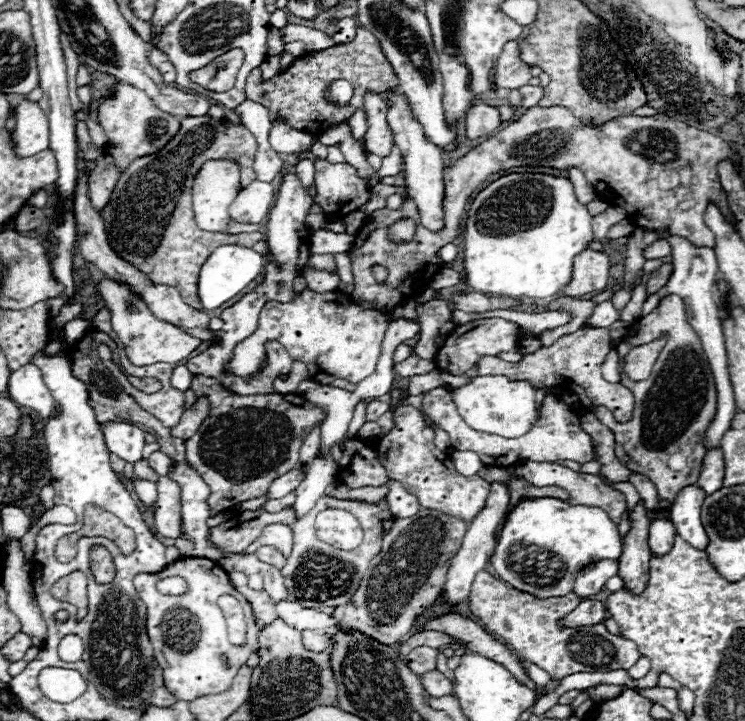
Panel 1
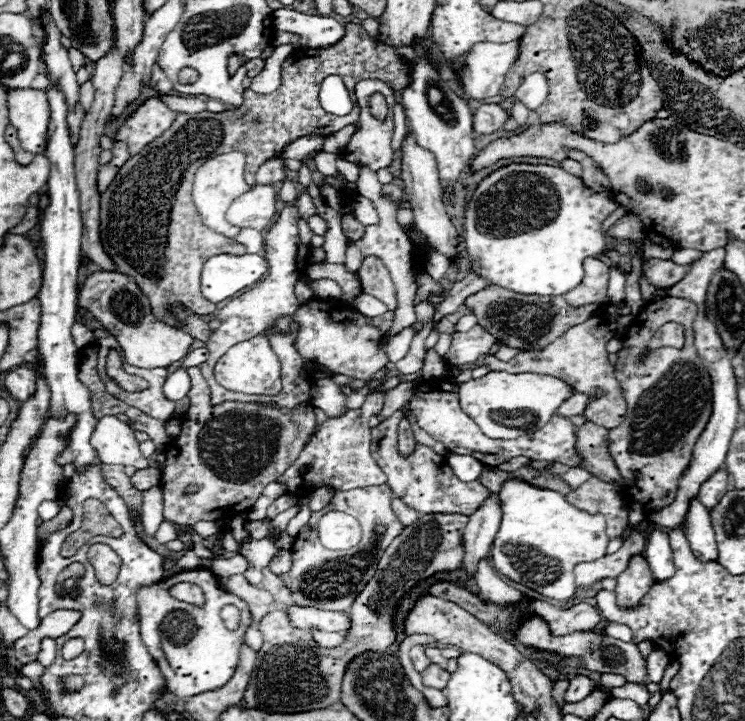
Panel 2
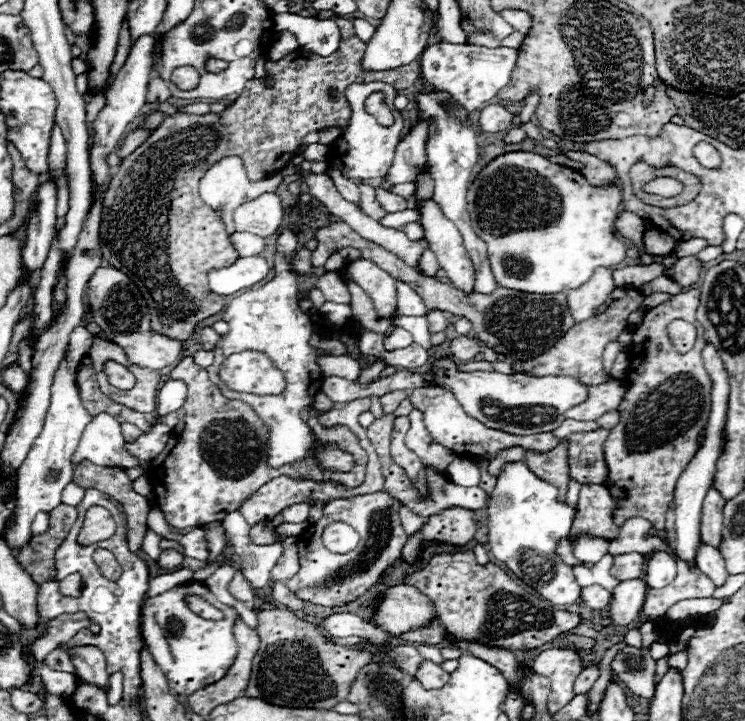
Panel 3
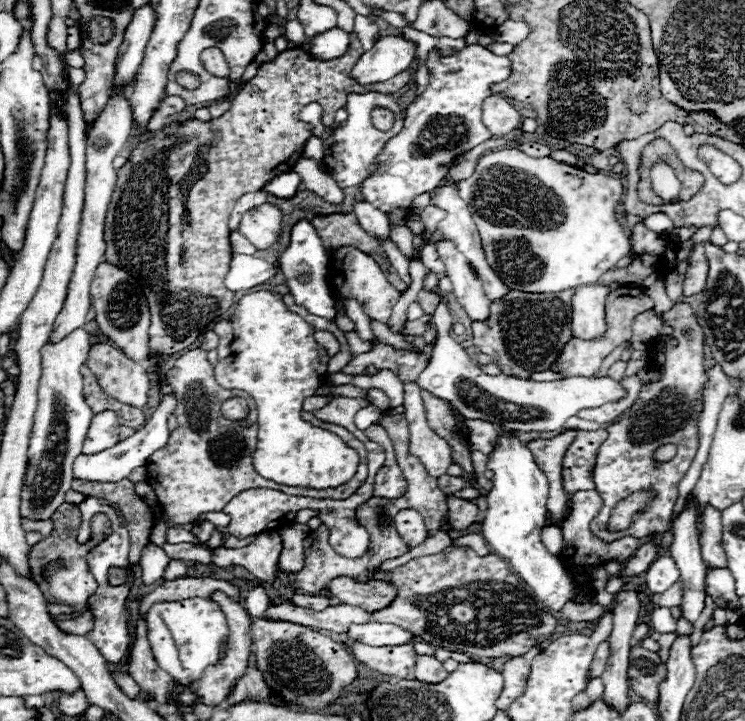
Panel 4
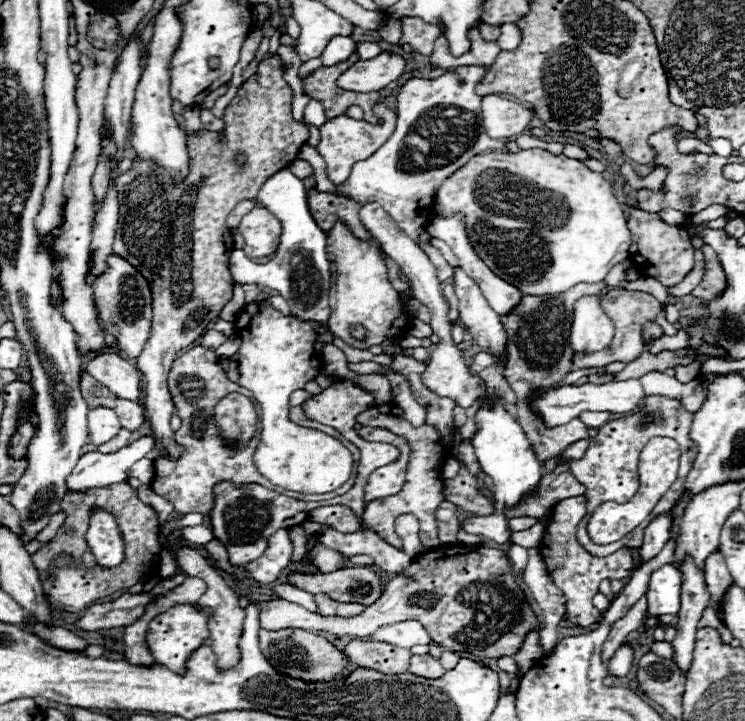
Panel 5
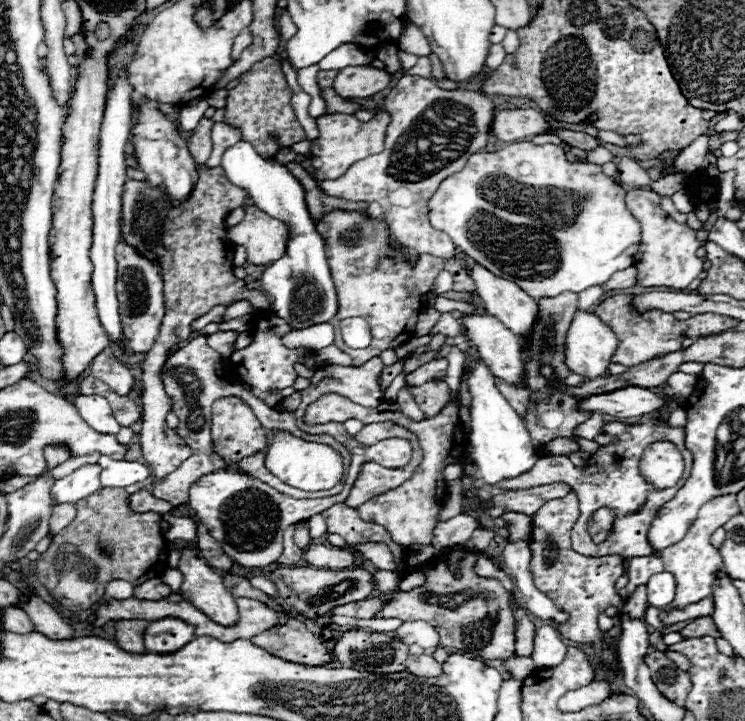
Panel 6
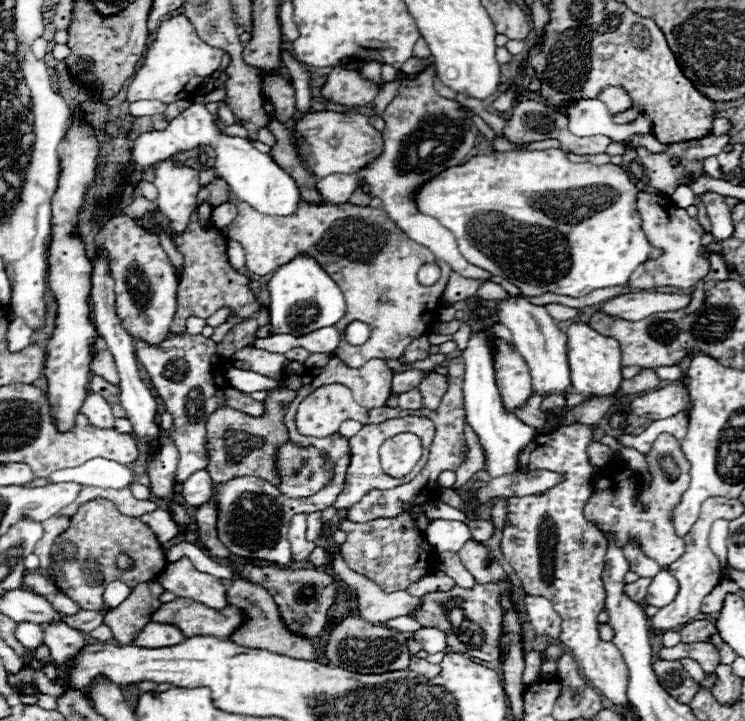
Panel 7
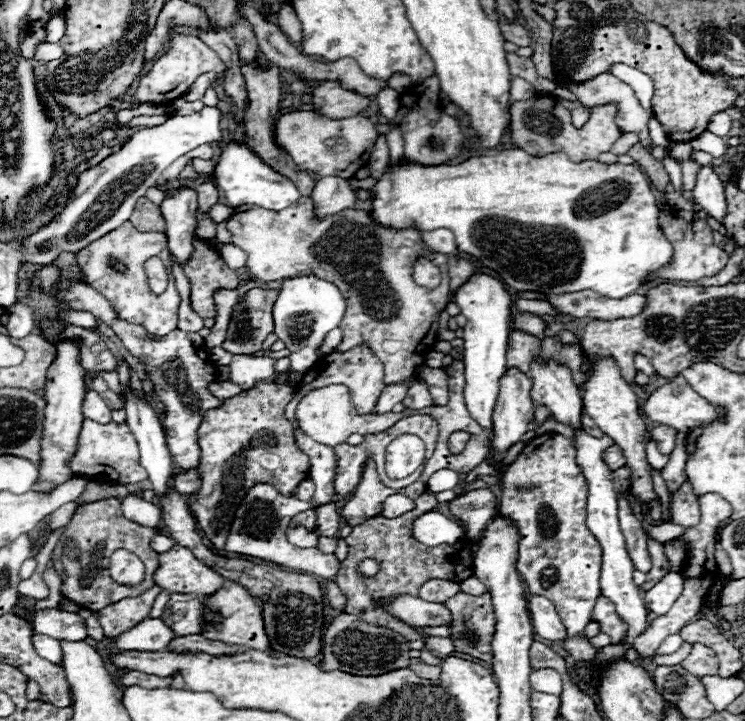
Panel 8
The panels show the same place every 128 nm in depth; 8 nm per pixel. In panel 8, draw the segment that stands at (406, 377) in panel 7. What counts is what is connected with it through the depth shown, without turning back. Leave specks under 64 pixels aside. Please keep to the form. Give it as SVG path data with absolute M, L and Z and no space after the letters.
M408 382L386 386L386 390L382 392L382 396L380 396L380 400L376 402L376 406L374 406L372 412L376 412L376 414L390 412L390 410L394 408L394 404L402 402L402 398L406 396L406 392L408 392Z

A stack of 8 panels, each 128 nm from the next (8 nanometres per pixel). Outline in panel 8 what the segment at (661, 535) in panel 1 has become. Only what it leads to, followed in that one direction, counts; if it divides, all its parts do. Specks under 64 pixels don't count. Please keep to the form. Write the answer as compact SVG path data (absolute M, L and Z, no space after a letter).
M668 572L666 576L662 576L662 580L650 588L646 594L644 594L644 602L646 602L646 608L658 616L666 614L670 610L670 606L674 604L674 600L680 598L682 594L682 588L684 588L684 580L678 572Z

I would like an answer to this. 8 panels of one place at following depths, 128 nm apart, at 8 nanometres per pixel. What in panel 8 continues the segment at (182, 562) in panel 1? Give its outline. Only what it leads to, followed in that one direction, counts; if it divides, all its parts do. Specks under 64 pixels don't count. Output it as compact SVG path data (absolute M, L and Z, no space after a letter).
M150 618L128 632L124 632L118 640L116 646L120 650L138 650L138 652L158 652L166 650L166 644L174 638L174 632L160 620L160 618Z

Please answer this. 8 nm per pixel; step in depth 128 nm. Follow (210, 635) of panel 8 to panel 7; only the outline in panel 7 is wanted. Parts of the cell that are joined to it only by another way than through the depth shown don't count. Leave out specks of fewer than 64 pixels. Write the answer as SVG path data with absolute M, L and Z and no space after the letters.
M224 580L224 588L226 588L228 604L234 604L234 606L246 610L248 616L250 616L250 620L244 626L240 626L230 636L230 640L234 640L240 646L270 650L274 654L284 654L284 656L290 656L290 658L300 658L300 660L316 660L318 658L316 648L308 638L290 632L290 628L282 620L282 616L278 612L278 606L274 604L270 592L266 592L262 586L256 586L256 584L244 582L244 580Z

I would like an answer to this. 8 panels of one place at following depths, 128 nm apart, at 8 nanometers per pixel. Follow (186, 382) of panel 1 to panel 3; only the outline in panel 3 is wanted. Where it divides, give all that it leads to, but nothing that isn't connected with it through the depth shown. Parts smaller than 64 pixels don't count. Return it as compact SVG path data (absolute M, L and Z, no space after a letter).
M168 380L160 388L158 398L156 398L156 402L158 402L156 412L158 412L158 416L162 418L168 412L176 412L178 408L182 408L184 400L186 400L186 384L182 380Z

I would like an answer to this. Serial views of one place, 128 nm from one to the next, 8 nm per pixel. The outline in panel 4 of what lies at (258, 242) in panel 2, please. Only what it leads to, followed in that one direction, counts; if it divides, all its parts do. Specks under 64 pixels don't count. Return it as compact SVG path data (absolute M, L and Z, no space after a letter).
M232 232L232 236L230 236L230 246L232 246L232 250L234 252L238 252L238 254L254 254L256 252L256 246L252 246L250 244L250 240L246 238L246 236L242 236L240 232Z

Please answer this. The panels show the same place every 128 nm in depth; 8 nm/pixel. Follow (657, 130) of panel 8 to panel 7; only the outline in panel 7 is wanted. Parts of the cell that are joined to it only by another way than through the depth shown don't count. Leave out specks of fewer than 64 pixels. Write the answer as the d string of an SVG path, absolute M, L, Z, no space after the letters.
M580 100L566 112L568 128L576 136L610 136L614 142L622 142L628 136L642 132L652 134L652 126L644 116L638 116L632 124L612 124L608 108L600 100Z

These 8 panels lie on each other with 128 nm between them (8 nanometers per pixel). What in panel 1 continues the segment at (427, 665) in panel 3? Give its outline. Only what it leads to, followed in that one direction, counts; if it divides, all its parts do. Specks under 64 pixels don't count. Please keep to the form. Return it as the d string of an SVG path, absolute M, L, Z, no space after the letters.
M438 670L420 676L420 682L422 682L424 690L428 692L428 696L440 698L440 696L450 696L450 694L452 694L452 684L450 684L450 680L448 680L444 674L440 674Z

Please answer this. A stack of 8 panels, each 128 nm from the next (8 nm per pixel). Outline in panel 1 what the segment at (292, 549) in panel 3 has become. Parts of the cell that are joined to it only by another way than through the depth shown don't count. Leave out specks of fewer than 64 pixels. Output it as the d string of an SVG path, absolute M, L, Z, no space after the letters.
M262 546L262 548L258 548L258 550L256 550L256 556L258 556L262 562L268 562L268 564L276 566L278 570L282 570L284 564L286 564L286 558L284 558L276 548L272 548L272 546Z

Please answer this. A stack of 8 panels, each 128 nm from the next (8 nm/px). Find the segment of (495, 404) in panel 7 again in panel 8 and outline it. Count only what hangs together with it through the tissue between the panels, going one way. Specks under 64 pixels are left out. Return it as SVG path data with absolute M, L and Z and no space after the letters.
M478 272L464 286L458 288L454 302L460 306L462 314L468 320L464 326L464 346L462 346L466 408L470 408L470 416L474 416L474 420L492 434L492 412L498 398L498 382L506 372L506 346L510 332L512 296L504 290L502 282Z

